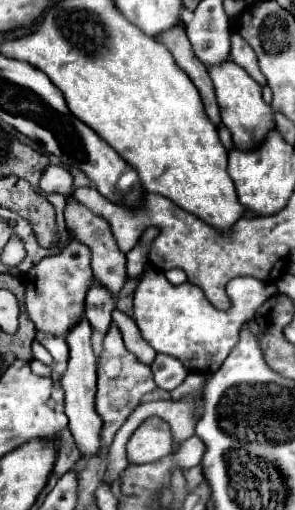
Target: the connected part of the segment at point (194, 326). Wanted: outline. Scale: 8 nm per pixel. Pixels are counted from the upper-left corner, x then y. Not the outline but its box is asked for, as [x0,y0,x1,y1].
[135,271,277,375]

